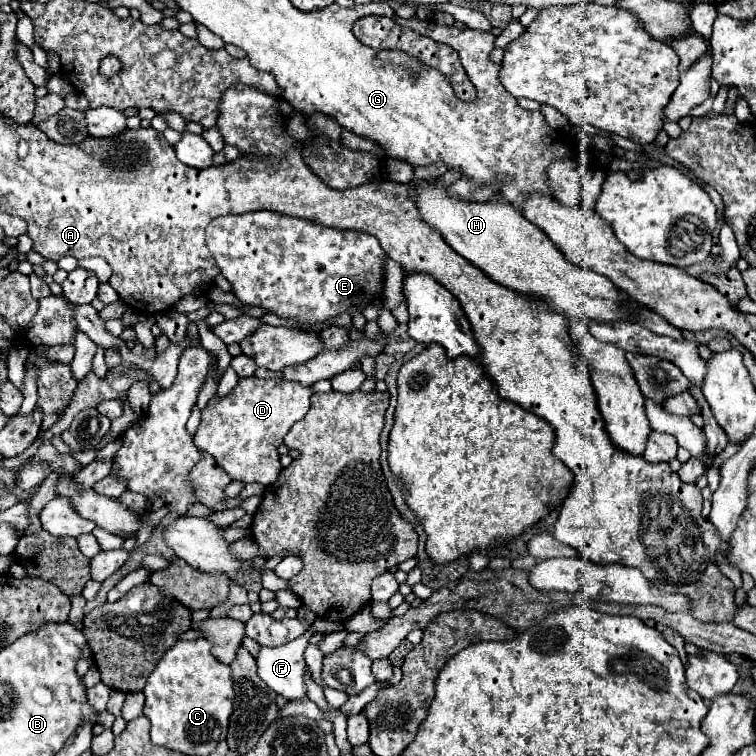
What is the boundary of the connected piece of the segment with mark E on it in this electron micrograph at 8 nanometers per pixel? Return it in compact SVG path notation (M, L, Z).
M279 212L219 216L207 226L207 248L243 304L261 306L303 324L325 322L349 308L363 308L377 300L375 290L385 278L385 252L375 236L335 230Z

